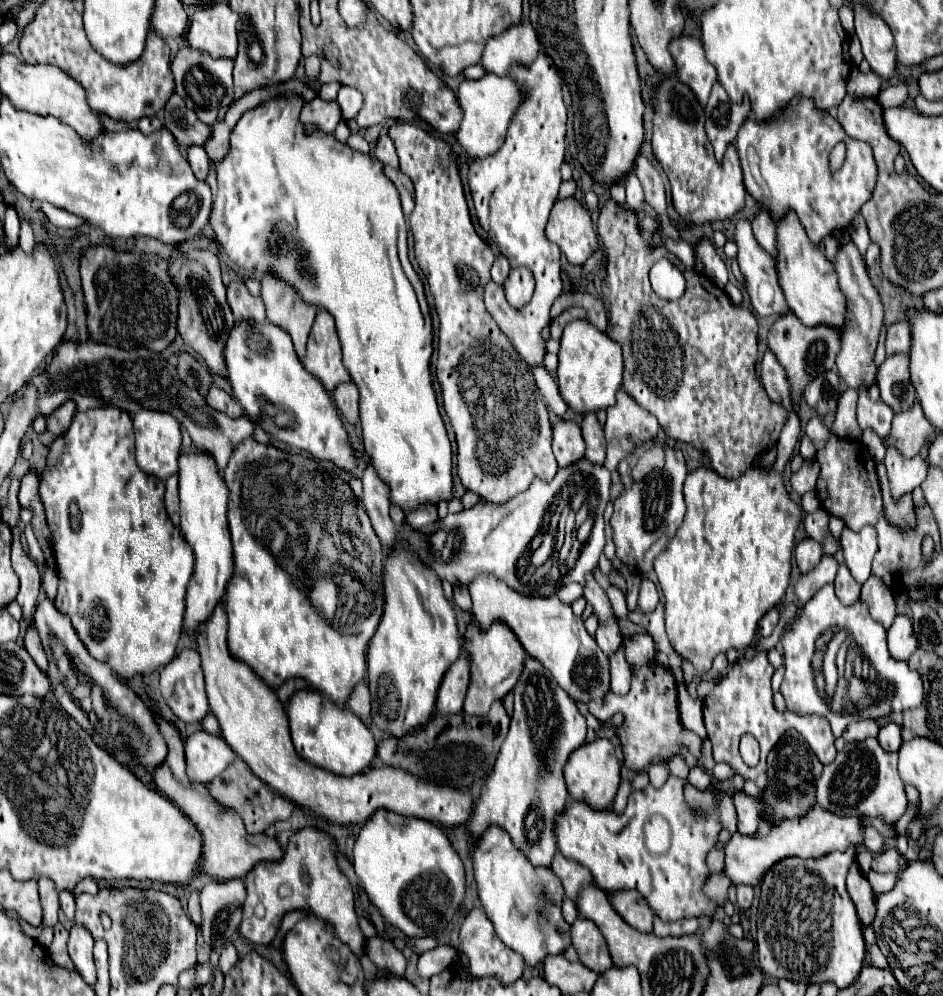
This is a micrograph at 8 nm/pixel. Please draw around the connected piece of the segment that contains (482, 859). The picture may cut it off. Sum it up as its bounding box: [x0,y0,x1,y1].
[471,828,571,966]

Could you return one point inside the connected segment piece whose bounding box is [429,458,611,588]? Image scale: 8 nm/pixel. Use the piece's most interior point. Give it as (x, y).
(492, 535)

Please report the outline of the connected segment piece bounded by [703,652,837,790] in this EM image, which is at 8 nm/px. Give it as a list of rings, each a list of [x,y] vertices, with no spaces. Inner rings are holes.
[[[759,652],[751,660],[743,660],[739,664],[733,664],[729,674],[721,680],[721,684],[707,696],[703,704],[703,720],[707,728],[707,736],[713,744],[713,758],[715,762],[727,762],[731,768],[735,768],[745,780],[753,780],[761,790],[767,784],[767,766],[765,758],[769,750],[777,744],[777,740],[783,736],[785,730],[797,728],[809,744],[813,744],[811,751],[824,765],[833,762],[837,756],[835,736],[831,732],[831,726],[825,718],[813,714],[813,716],[799,716],[799,714],[779,714],[773,706],[771,698],[771,676],[775,668],[769,664],[767,654]],[[743,734],[751,734],[761,744],[761,760],[755,768],[749,768],[741,756],[739,756],[739,740]]]

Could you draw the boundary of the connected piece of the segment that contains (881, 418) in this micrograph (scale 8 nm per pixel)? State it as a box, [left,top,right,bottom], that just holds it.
[857,384,895,438]

